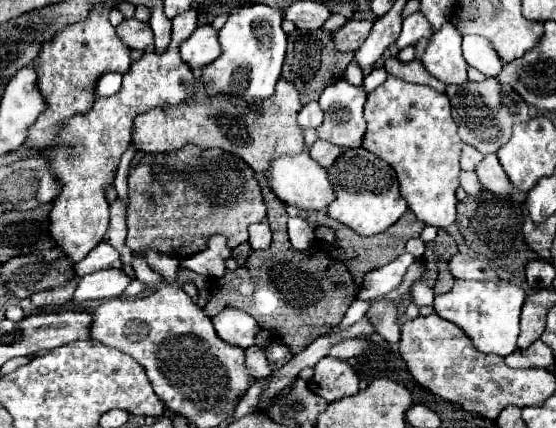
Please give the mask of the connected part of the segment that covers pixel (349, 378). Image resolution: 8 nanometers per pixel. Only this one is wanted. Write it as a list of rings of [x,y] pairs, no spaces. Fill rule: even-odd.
[[[325,356],[315,364],[315,374],[309,380],[309,388],[327,402],[335,402],[359,392],[359,376],[345,360]]]

